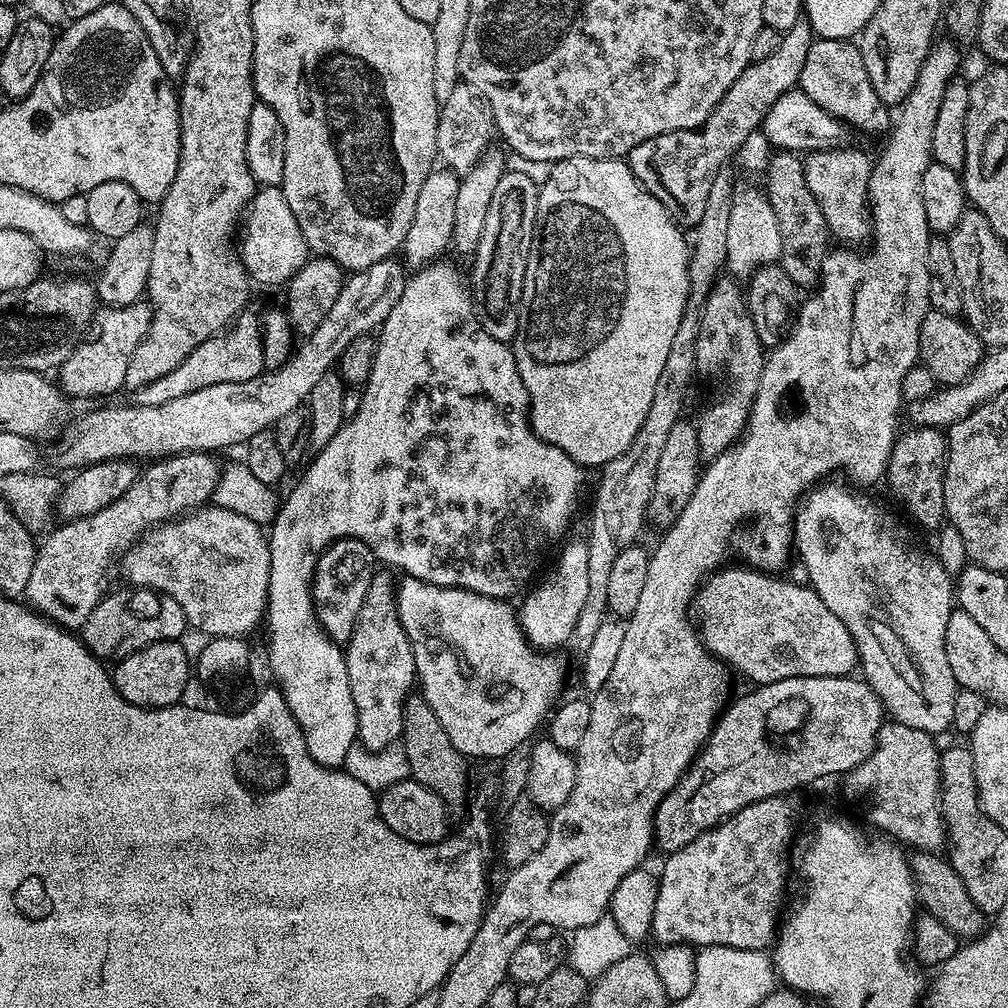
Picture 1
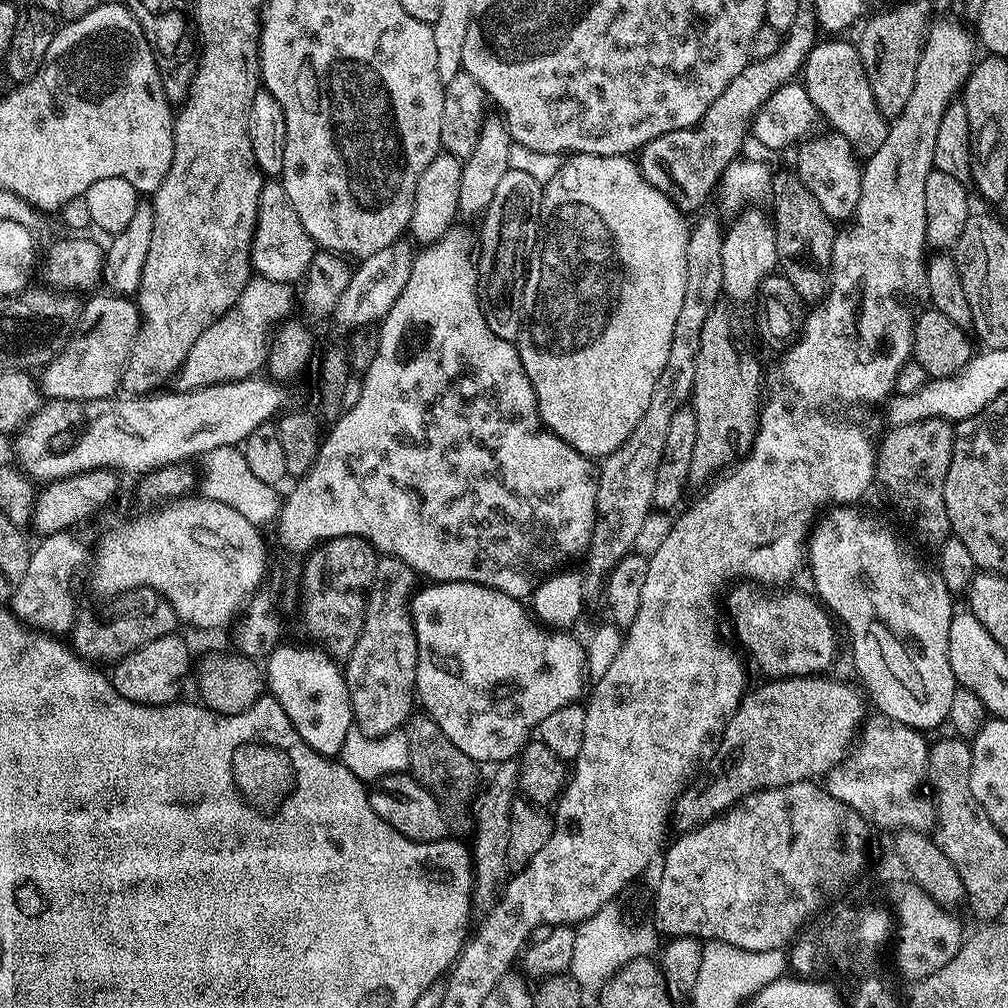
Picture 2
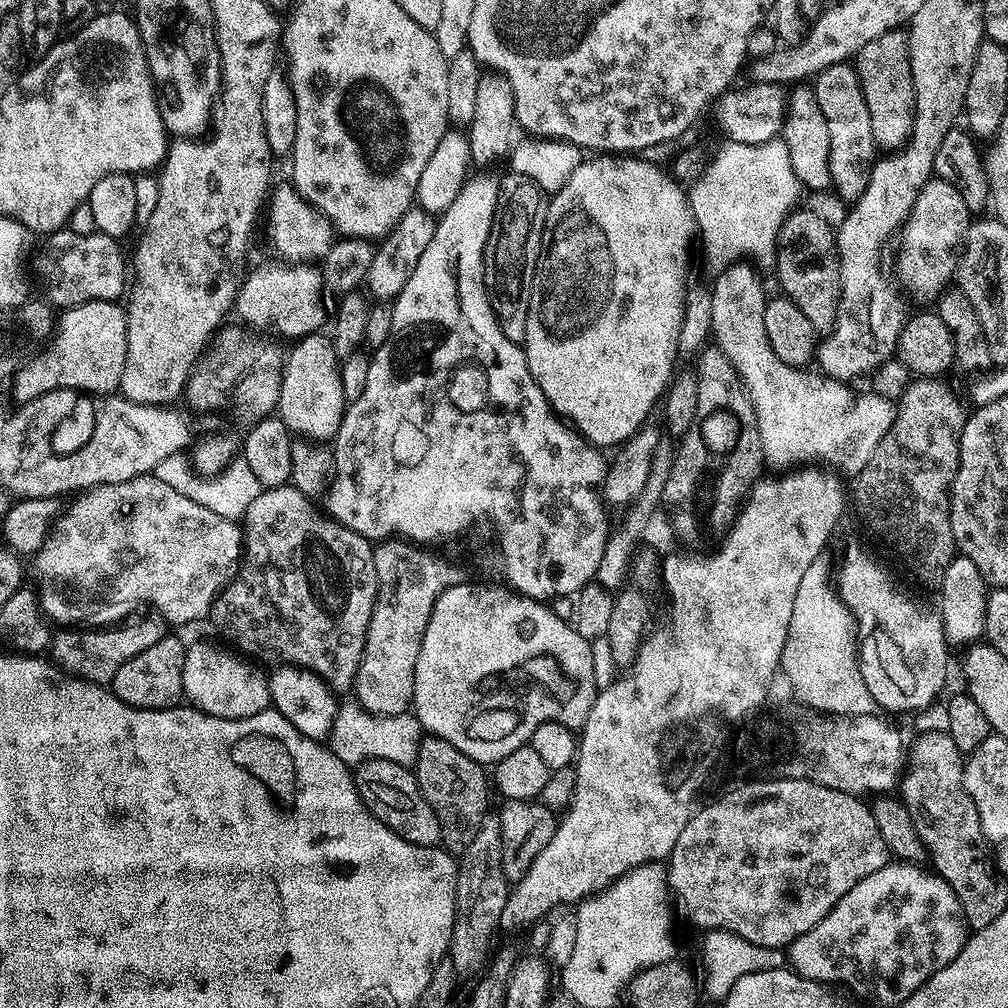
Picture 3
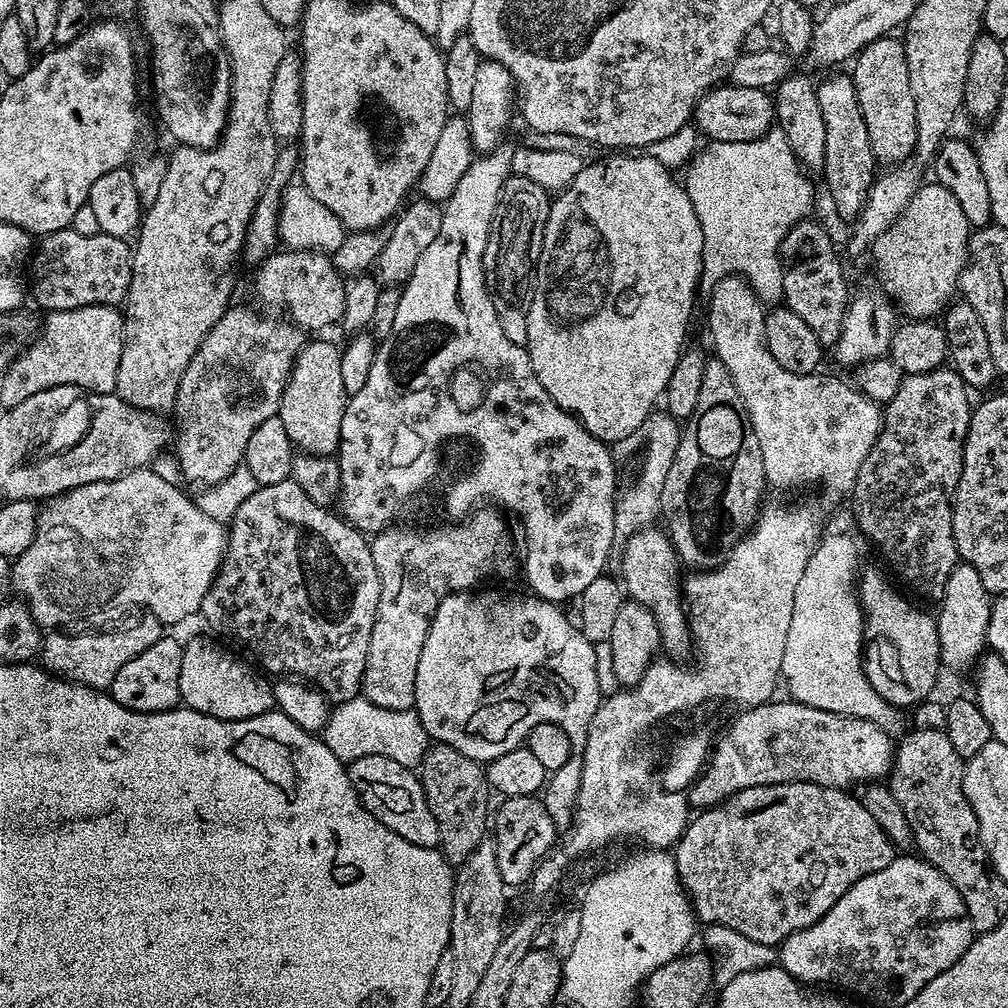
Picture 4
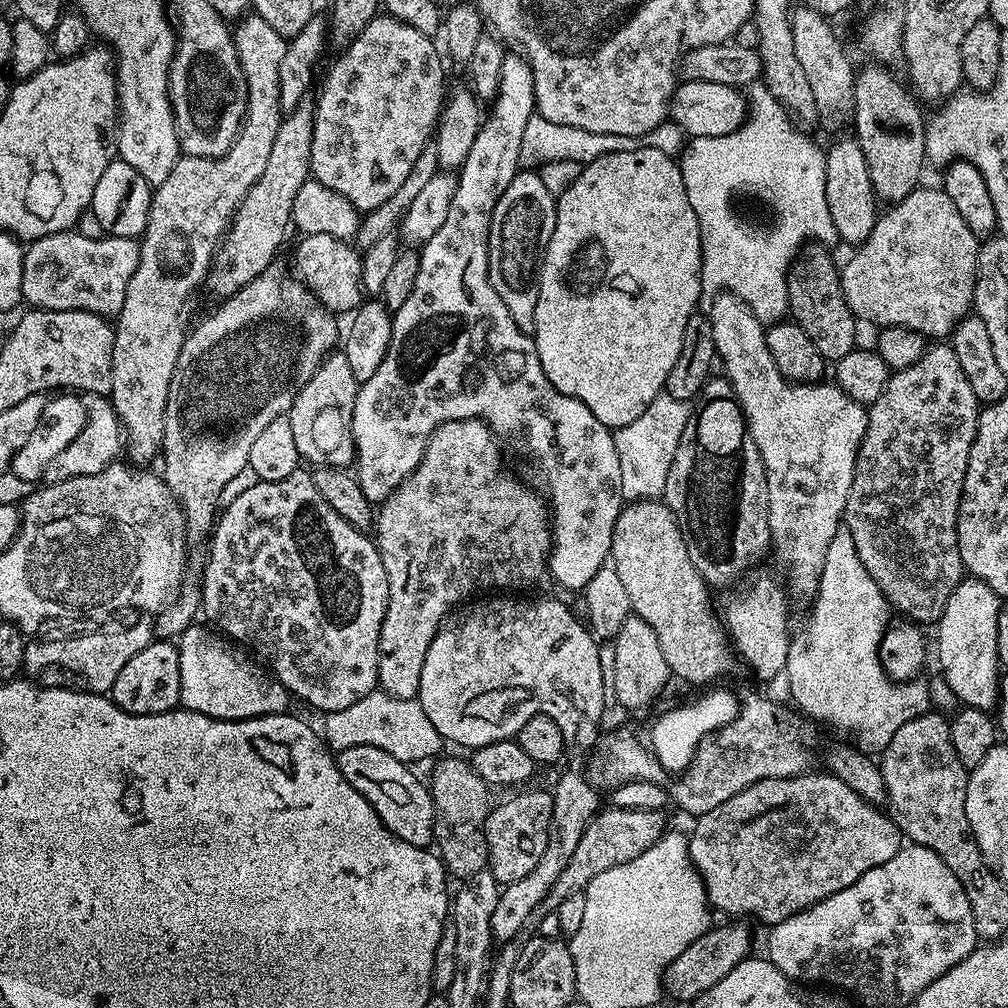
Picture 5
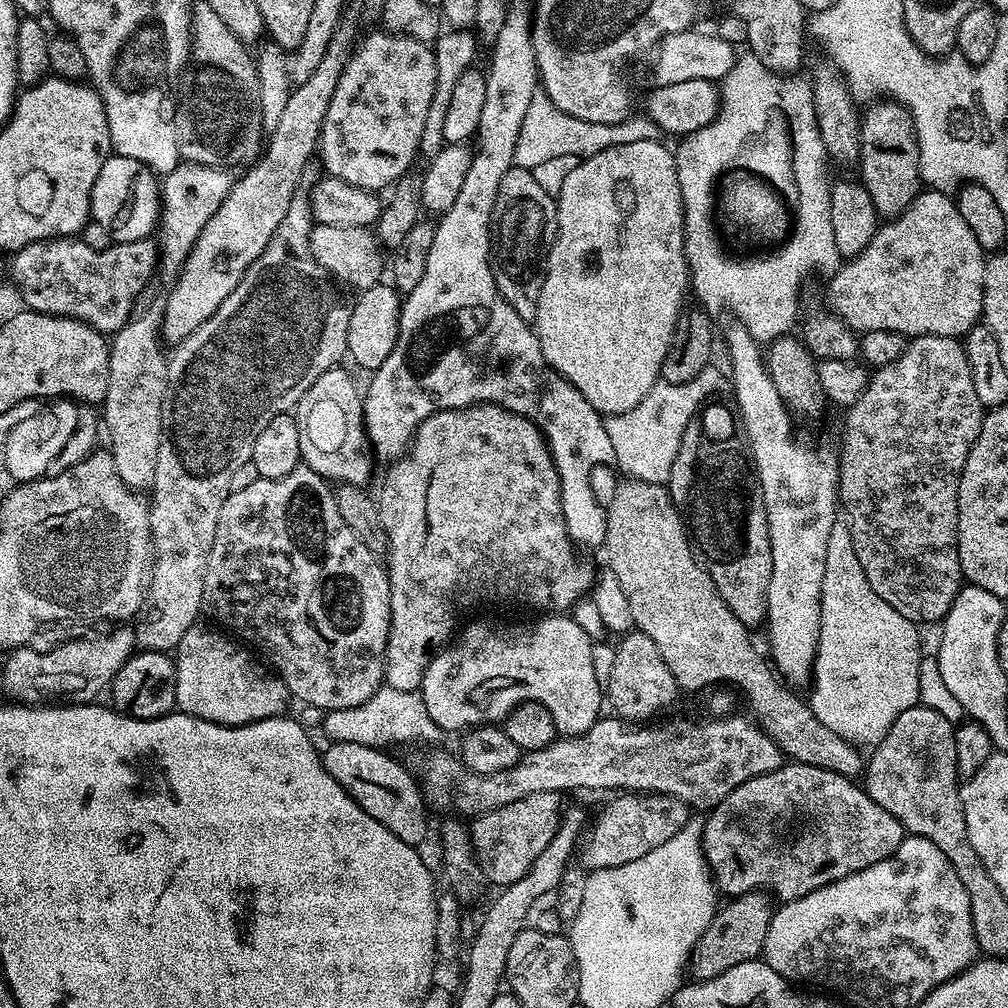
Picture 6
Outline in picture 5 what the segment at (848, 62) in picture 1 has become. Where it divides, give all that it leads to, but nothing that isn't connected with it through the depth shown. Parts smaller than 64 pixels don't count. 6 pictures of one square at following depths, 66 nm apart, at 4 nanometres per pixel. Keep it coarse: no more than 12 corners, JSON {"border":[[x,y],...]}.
{"border":[[855,138],[826,148],[826,211],[841,241],[874,230],[878,201]]}

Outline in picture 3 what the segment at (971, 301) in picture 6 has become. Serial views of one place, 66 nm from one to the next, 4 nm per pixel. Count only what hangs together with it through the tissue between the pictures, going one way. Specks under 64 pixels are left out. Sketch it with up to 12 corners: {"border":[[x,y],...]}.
{"border":[[933,178],[902,229],[900,272],[936,298],[969,223],[950,182]]}

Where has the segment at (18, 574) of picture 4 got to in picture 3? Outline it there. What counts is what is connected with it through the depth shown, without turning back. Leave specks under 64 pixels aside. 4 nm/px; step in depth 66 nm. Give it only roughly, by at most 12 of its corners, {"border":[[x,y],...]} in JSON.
{"border":[[153,474],[83,493],[35,553],[42,608],[80,626],[145,600],[213,611],[235,520]]}

